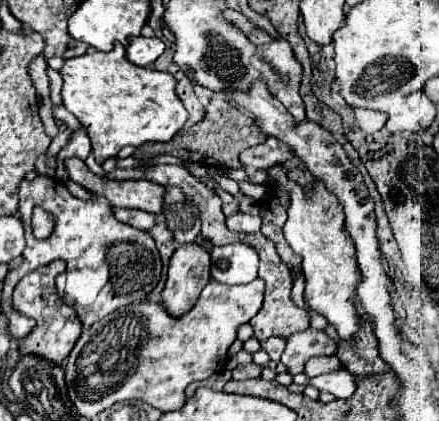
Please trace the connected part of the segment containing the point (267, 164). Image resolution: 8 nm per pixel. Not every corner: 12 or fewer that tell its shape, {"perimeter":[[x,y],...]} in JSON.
{"perimeter":[[276,138],[240,154],[246,170],[270,170],[292,154]]}

